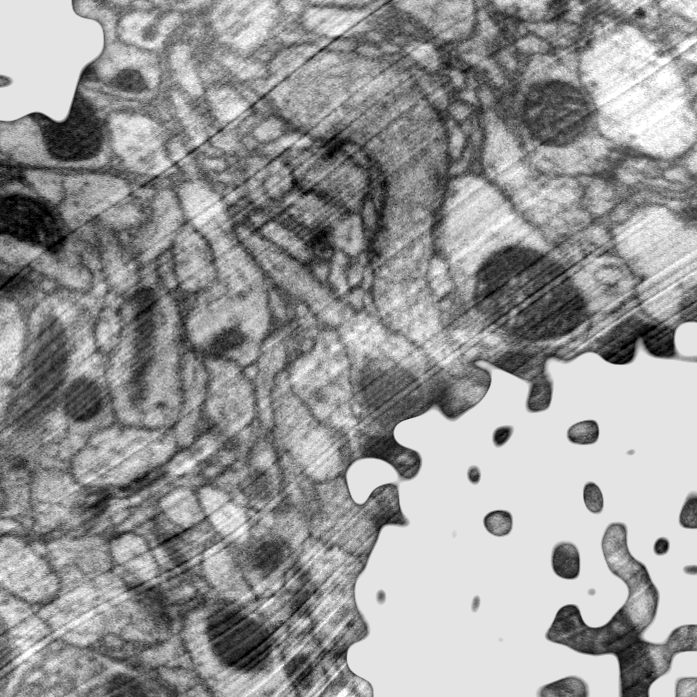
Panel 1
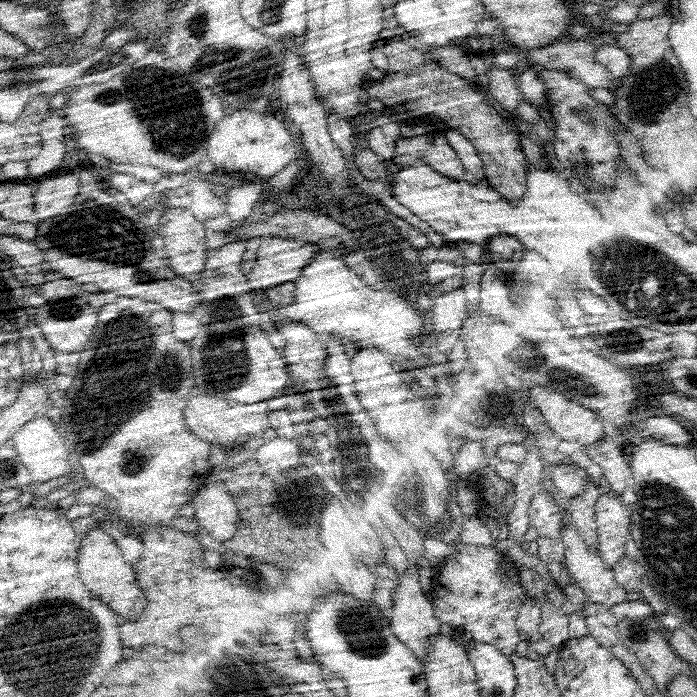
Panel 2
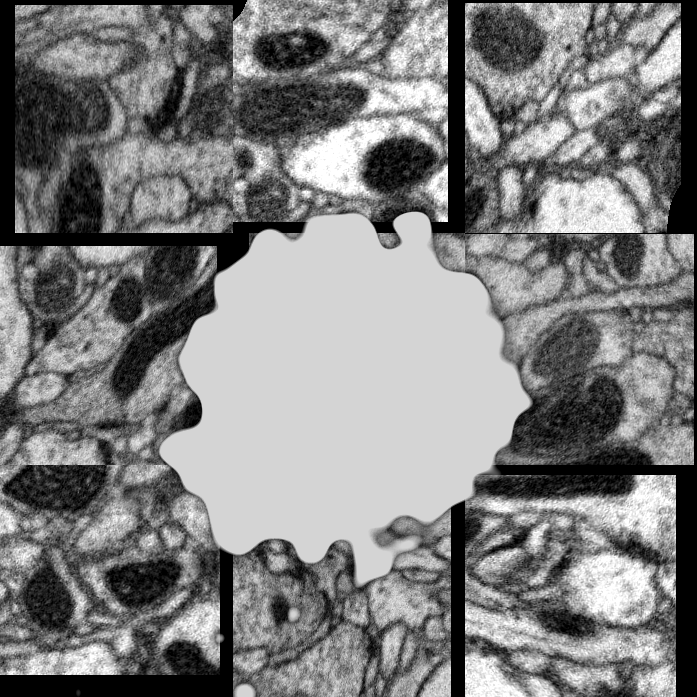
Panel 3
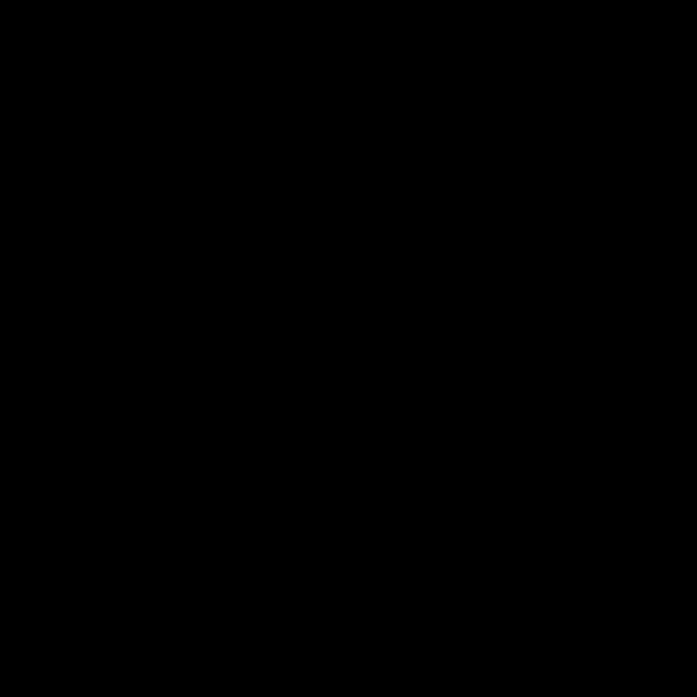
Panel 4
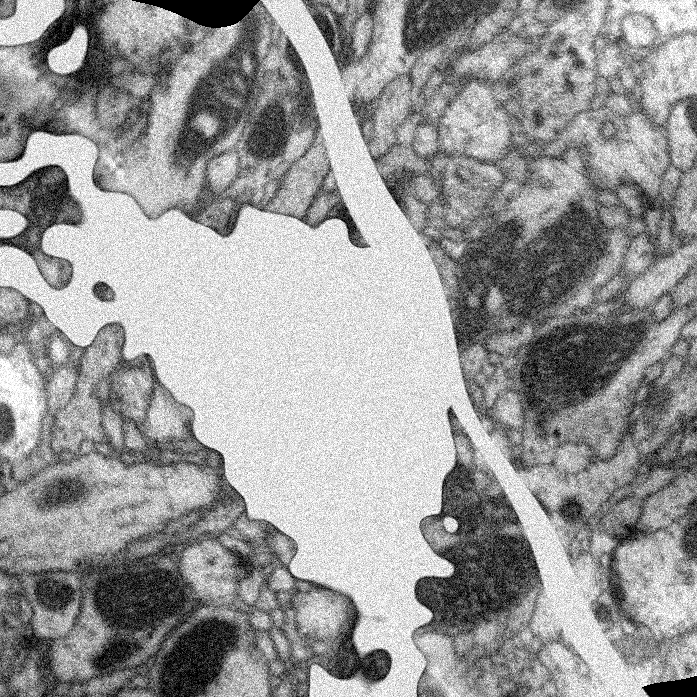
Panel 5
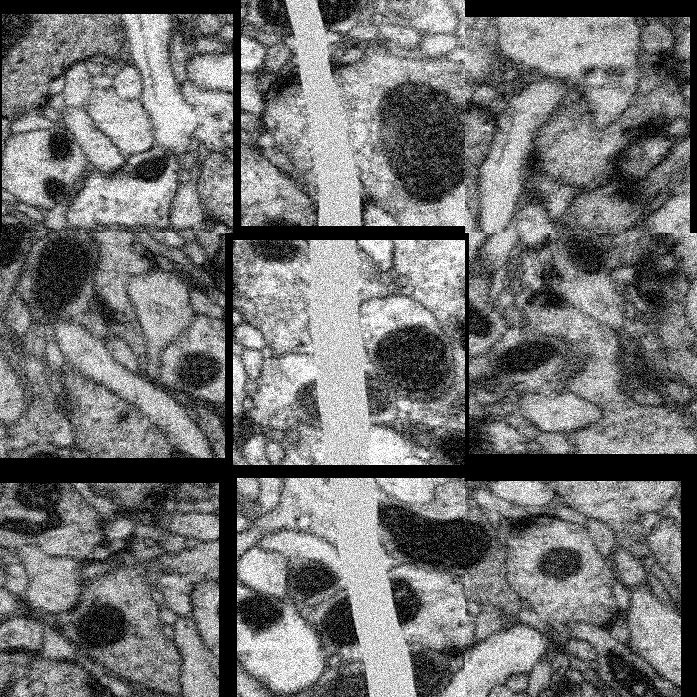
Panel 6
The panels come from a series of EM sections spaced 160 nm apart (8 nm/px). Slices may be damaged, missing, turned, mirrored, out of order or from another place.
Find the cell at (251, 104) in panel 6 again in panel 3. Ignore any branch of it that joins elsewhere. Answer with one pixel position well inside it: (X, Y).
(390, 597)

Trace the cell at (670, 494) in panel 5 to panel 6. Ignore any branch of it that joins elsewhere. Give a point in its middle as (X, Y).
(53, 590)

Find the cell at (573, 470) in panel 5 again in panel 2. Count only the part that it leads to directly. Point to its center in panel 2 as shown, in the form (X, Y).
(217, 513)

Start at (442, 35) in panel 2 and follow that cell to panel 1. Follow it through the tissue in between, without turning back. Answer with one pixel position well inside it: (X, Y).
(340, 24)

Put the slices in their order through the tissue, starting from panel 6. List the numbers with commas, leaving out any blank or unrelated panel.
6, 3, 1, 2, 5

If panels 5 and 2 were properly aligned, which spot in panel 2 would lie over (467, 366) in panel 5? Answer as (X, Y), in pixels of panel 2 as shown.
(318, 422)

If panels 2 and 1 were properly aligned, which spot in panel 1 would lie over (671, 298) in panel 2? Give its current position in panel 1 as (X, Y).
(574, 307)

